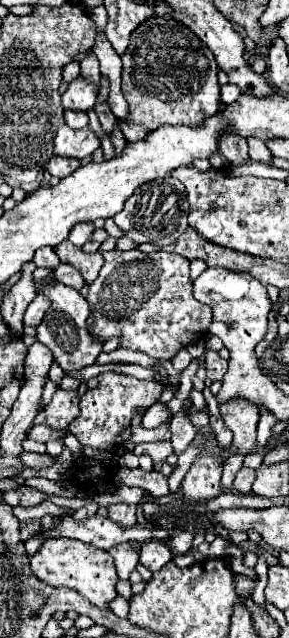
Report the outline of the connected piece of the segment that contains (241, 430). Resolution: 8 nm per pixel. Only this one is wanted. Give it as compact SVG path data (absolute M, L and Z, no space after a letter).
M232 399L230 403L220 403L220 415L226 427L234 433L234 447L242 455L248 455L256 449L256 425L258 425L258 407L246 403L246 399Z

